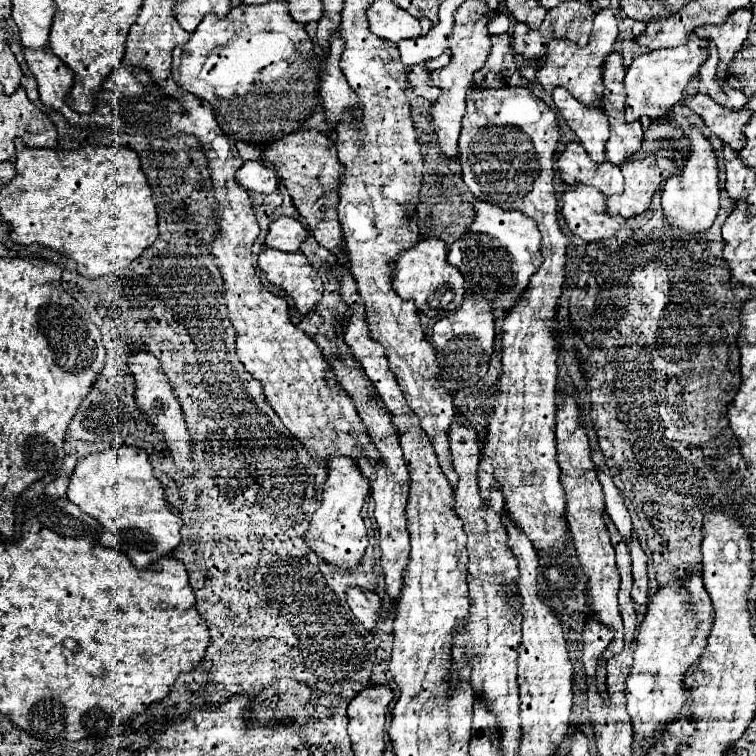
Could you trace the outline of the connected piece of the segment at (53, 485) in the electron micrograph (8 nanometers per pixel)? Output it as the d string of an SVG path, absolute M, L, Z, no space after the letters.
M62 476L62 478L58 478L58 480L54 480L54 482L50 482L46 486L46 494L48 496L56 496L56 498L64 498L68 484L70 484L70 478L68 476Z

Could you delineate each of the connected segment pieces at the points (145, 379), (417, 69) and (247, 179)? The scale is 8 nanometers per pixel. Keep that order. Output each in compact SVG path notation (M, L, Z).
M134 352L130 356L130 368L128 372L134 374L134 380L136 380L136 402L140 406L140 410L146 414L146 418L158 426L160 432L164 432L164 440L166 440L166 446L170 448L172 456L174 456L174 462L176 462L176 468L180 472L184 472L184 476L192 476L196 472L196 466L192 464L190 460L190 434L186 430L186 424L184 424L184 418L182 418L182 410L180 410L180 404L168 384L168 378L164 376L158 360L146 352Z
M416 64L416 66L408 66L406 68L406 76L414 88L414 92L426 100L436 100L440 96L440 88L430 86L430 70L426 70L424 64Z
M246 160L242 164L242 168L236 172L236 180L246 190L262 192L262 194L270 194L278 186L276 172L272 168L268 168L266 164L256 162L256 160Z

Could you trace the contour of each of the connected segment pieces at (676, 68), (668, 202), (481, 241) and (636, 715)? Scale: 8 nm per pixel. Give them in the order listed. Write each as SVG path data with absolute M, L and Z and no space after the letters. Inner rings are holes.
M690 34L688 42L682 46L660 48L660 50L652 50L634 58L624 78L624 86L628 92L626 120L640 120L644 116L658 118L666 114L684 96L688 80L700 70L706 58L708 58L708 40L698 38L696 34Z
M696 126L686 128L688 138L688 156L682 160L680 174L674 174L666 180L662 190L662 208L664 216L670 226L676 226L688 234L702 232L712 226L718 214L718 166L716 166L716 152L710 146L710 140L700 132Z
M488 202L476 204L476 220L468 232L448 248L448 262L458 266L466 288L484 296L492 306L508 312L528 288L530 276L542 264L536 222L516 210L502 210Z
M700 570L692 572L690 580L682 584L670 582L656 592L648 604L646 618L638 630L634 650L634 664L626 678L628 714L634 726L636 742L658 740L666 726L674 722L684 704L688 702L690 688L684 684L686 672L700 658L708 628L712 624L710 596L702 584Z

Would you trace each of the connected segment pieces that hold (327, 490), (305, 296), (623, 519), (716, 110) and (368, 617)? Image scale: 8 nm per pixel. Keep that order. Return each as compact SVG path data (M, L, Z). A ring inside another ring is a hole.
M334 456L328 462L328 478L324 482L324 492L322 492L322 504L314 512L310 526L306 530L306 542L308 546L326 562L336 564L336 566L354 566L360 562L368 538L366 538L366 526L360 516L366 492L370 490L370 480L362 476L360 468L354 464L352 458L348 456Z
M266 248L258 256L258 266L294 300L300 314L308 314L322 300L322 280L302 252Z
M592 448L592 458L594 458L594 464L598 468L598 478L600 478L600 484L604 488L604 494L606 494L606 512L612 518L618 532L628 540L632 536L632 522L630 522L630 514L624 506L624 498L622 498L620 490L614 486L608 468L602 462L602 454Z
M694 94L686 96L686 106L702 116L704 124L726 144L730 144L736 152L740 152L746 144L746 136L742 132L742 126L750 120L752 110L746 106L740 110L732 110L726 106L716 104L708 94Z
M350 586L346 590L348 596L348 606L352 608L354 616L368 628L372 630L376 620L378 620L378 608L380 608L380 598L376 592L362 590L358 586Z

